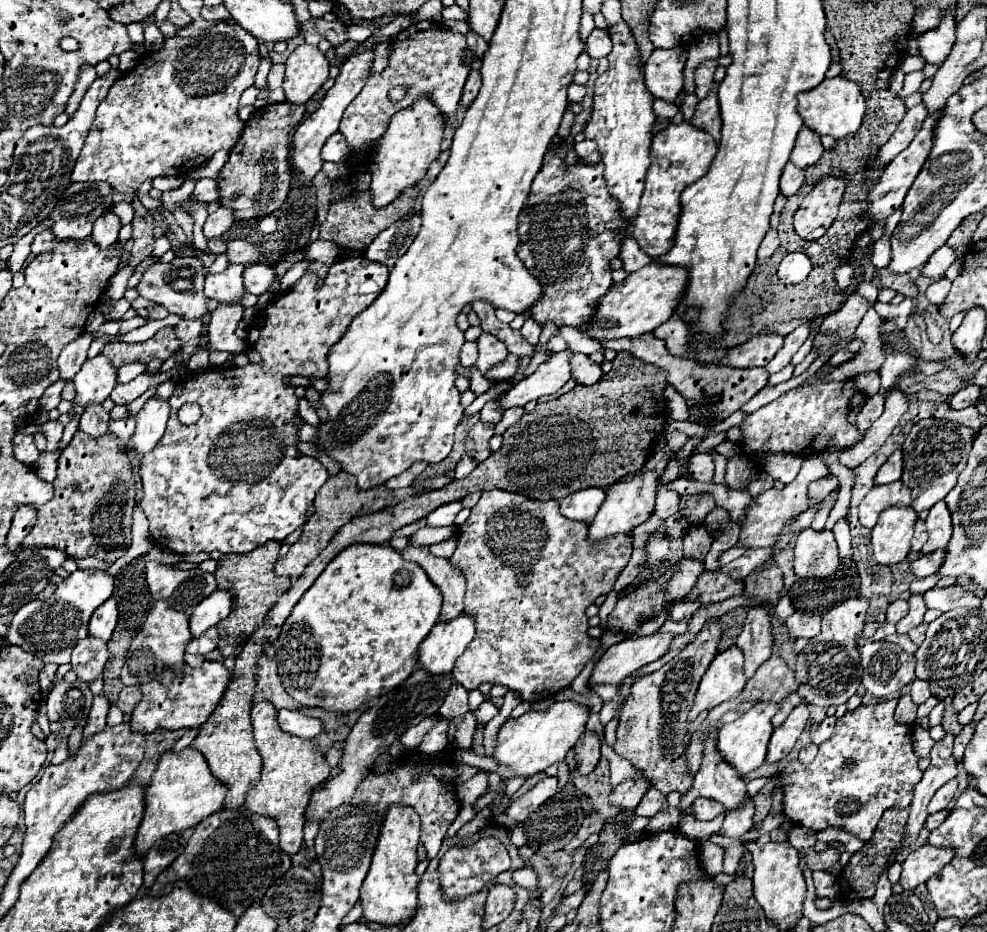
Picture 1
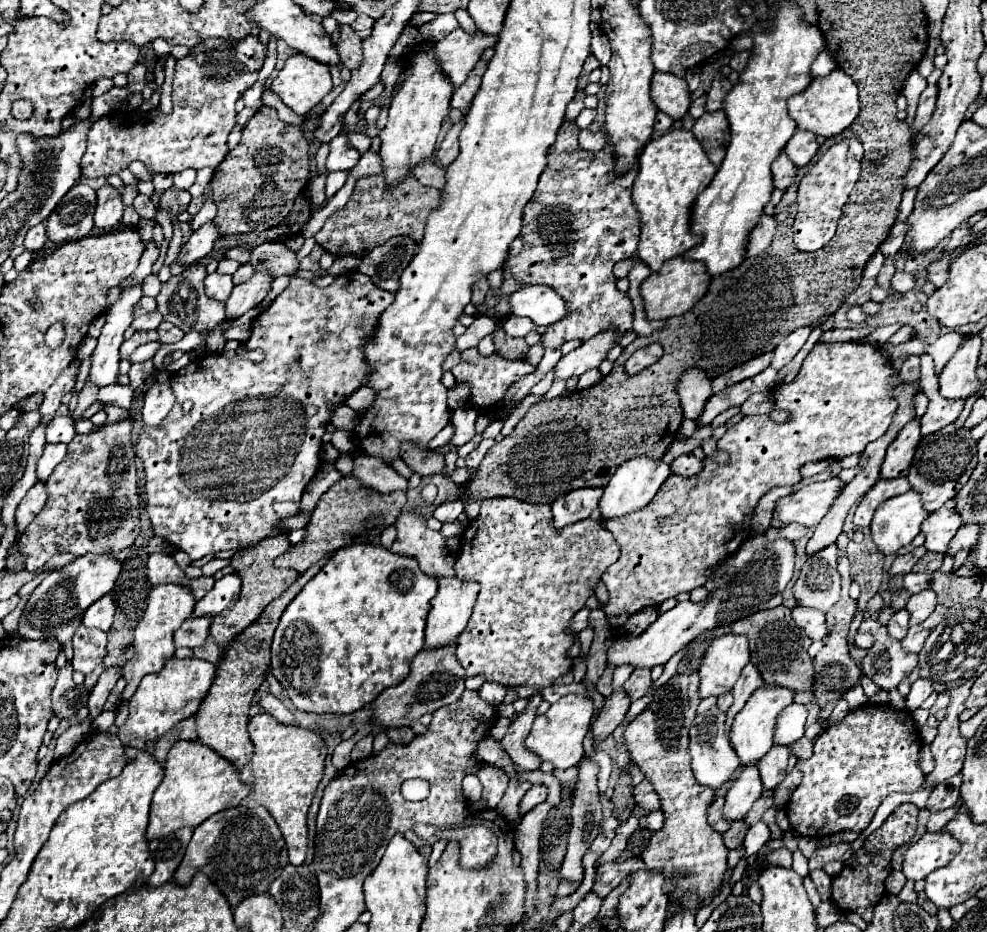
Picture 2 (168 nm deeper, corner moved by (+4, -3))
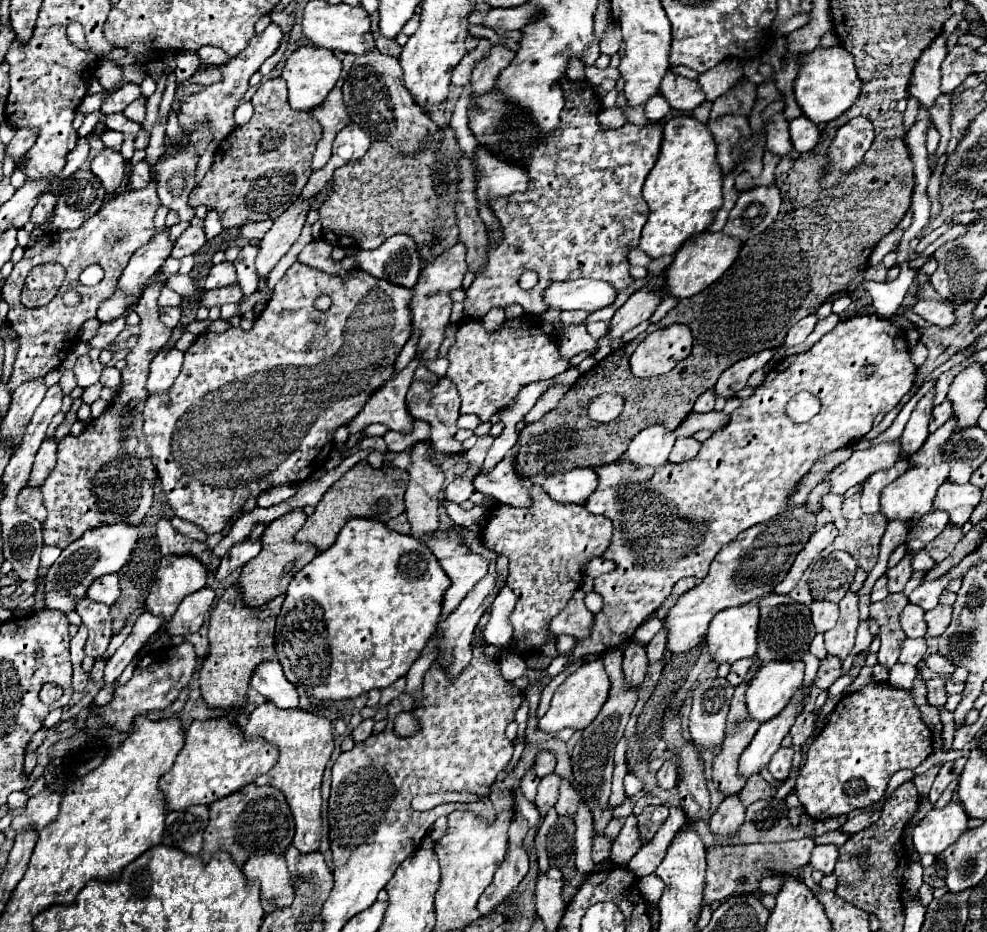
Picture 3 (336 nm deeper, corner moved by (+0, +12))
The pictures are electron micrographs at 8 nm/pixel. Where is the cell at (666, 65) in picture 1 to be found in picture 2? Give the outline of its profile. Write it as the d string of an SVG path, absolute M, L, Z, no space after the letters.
M656 71L652 77L650 95L656 107L666 115L670 115L672 119L682 119L688 113L690 91L688 91L686 79L682 77Z

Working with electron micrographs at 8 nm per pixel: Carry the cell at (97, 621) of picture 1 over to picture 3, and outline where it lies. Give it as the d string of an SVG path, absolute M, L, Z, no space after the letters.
M110 574L110 576L102 576L98 580L94 580L94 584L90 584L86 596L94 602L104 602L108 606L114 604L114 600L120 596L120 584L118 584L118 576Z

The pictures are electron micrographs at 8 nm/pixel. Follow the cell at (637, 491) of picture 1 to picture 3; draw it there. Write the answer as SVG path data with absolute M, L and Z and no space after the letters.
M654 424L644 428L624 452L624 460L634 462L636 466L662 466L668 462L668 454L676 442L676 434L666 430L664 424Z

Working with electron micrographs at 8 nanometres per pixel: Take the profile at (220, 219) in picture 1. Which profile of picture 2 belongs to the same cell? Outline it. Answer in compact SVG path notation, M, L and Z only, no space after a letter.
M212 221L204 223L200 229L196 229L188 243L182 247L182 255L180 255L180 265L190 265L202 257L206 257L210 251L212 251L212 245L214 241L220 237L218 233L218 227L214 227Z

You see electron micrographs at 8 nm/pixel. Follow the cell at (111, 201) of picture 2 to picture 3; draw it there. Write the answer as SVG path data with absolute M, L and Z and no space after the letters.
M104 148L102 152L96 154L96 158L90 162L90 170L102 180L104 188L108 194L116 192L116 188L122 184L124 180L124 172L126 172L126 160L122 158L122 154L118 150L110 150Z

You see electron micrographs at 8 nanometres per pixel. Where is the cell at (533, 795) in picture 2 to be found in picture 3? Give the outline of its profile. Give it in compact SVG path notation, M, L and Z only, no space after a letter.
M540 750L536 754L536 776L538 778L544 778L548 776L550 772L554 772L554 766L556 766L556 756L554 752L550 750Z

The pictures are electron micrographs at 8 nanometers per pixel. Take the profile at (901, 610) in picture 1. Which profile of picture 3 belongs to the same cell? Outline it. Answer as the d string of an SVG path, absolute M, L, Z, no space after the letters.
M908 604L904 608L904 612L900 614L900 624L902 624L908 638L924 638L924 634L926 634L924 610L914 604Z

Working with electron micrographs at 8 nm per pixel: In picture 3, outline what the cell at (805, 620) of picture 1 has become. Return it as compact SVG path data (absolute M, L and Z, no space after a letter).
M812 602L810 612L812 612L812 624L814 624L816 632L824 634L830 628L834 628L834 624L838 622L838 606L836 604Z

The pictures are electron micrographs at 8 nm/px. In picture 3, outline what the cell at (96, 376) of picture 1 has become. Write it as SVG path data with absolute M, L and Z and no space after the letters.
M168 226L160 232L156 232L150 242L142 248L138 248L134 252L134 256L130 258L128 266L124 268L120 280L122 280L122 288L126 288L126 292L138 292L138 288L142 288L142 284L148 280L148 276L154 276L160 266L164 264L164 260L170 256L174 242L170 240L168 234Z

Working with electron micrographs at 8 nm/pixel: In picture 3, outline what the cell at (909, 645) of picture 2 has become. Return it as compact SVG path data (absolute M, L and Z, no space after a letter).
M938 604L934 610L928 610L926 612L926 622L928 622L926 636L940 636L940 632L948 628L950 620L952 620L952 606Z

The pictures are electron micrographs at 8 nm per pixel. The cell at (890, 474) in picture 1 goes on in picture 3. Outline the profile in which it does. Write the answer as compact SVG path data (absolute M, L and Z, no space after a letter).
M934 388L928 390L916 404L900 440L902 440L902 454L910 456L914 454L922 442L926 442L928 438L928 422L932 416L932 408L934 408Z

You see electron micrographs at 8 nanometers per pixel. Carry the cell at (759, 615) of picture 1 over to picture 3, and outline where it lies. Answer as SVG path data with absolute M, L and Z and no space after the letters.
M740 684L734 692L730 712L726 718L724 740L712 764L712 782L722 796L736 796L744 788L746 780L738 772L738 760L744 748L754 738L754 732L760 728L760 722L752 720L746 710L744 692L746 684Z

